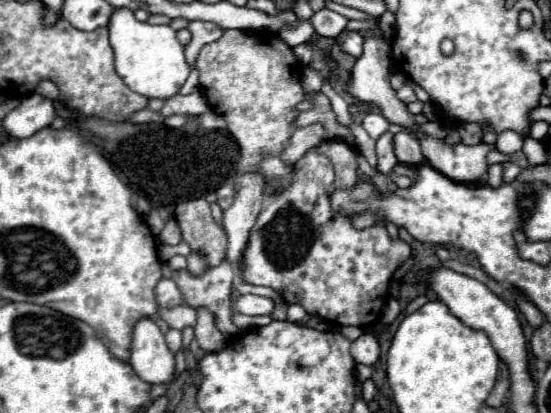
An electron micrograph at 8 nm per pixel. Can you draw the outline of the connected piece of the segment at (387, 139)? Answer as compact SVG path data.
M385 132L383 136L379 136L377 140L377 168L381 172L391 172L391 168L397 164L397 158L395 158L395 152L393 152L393 134L391 132Z

